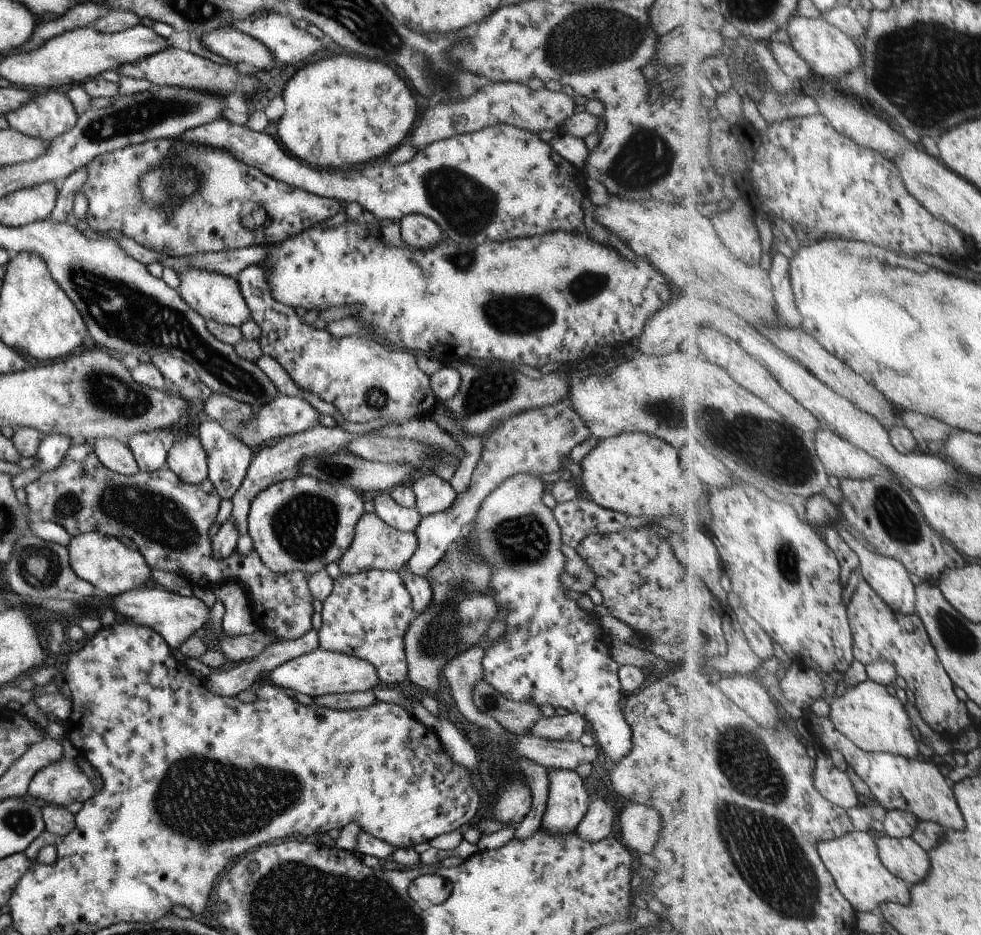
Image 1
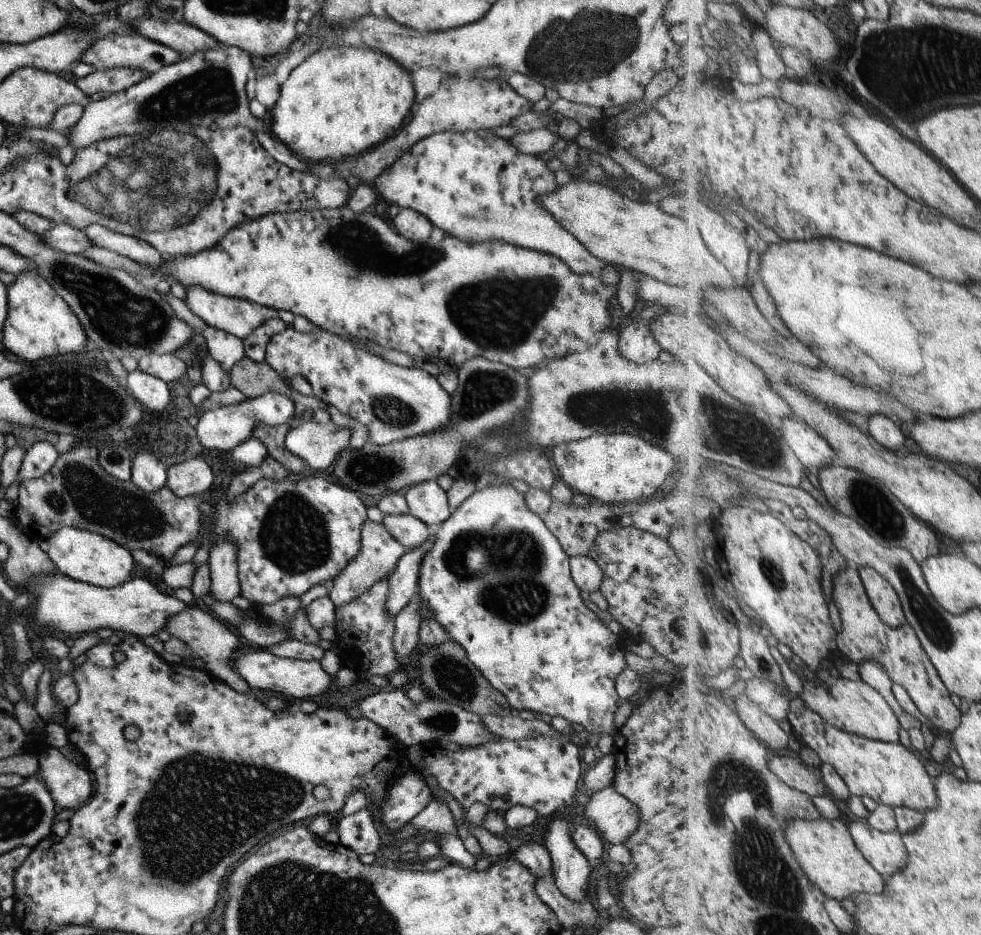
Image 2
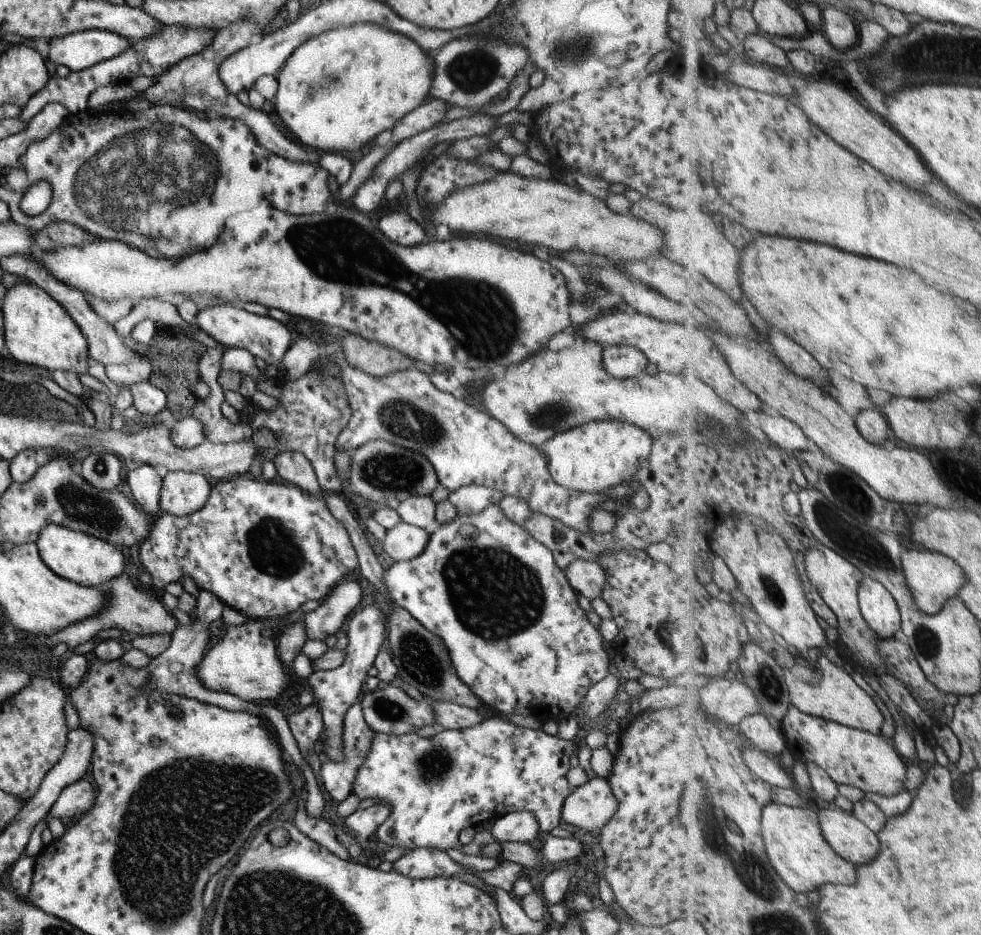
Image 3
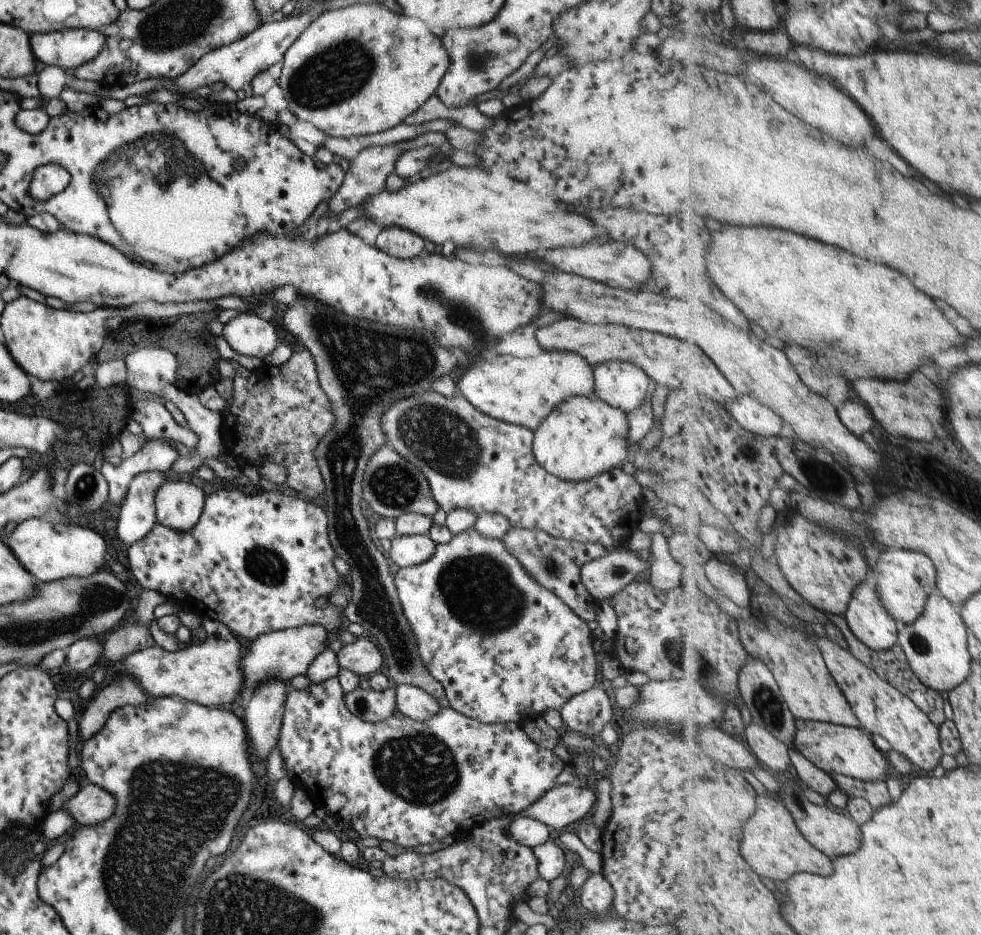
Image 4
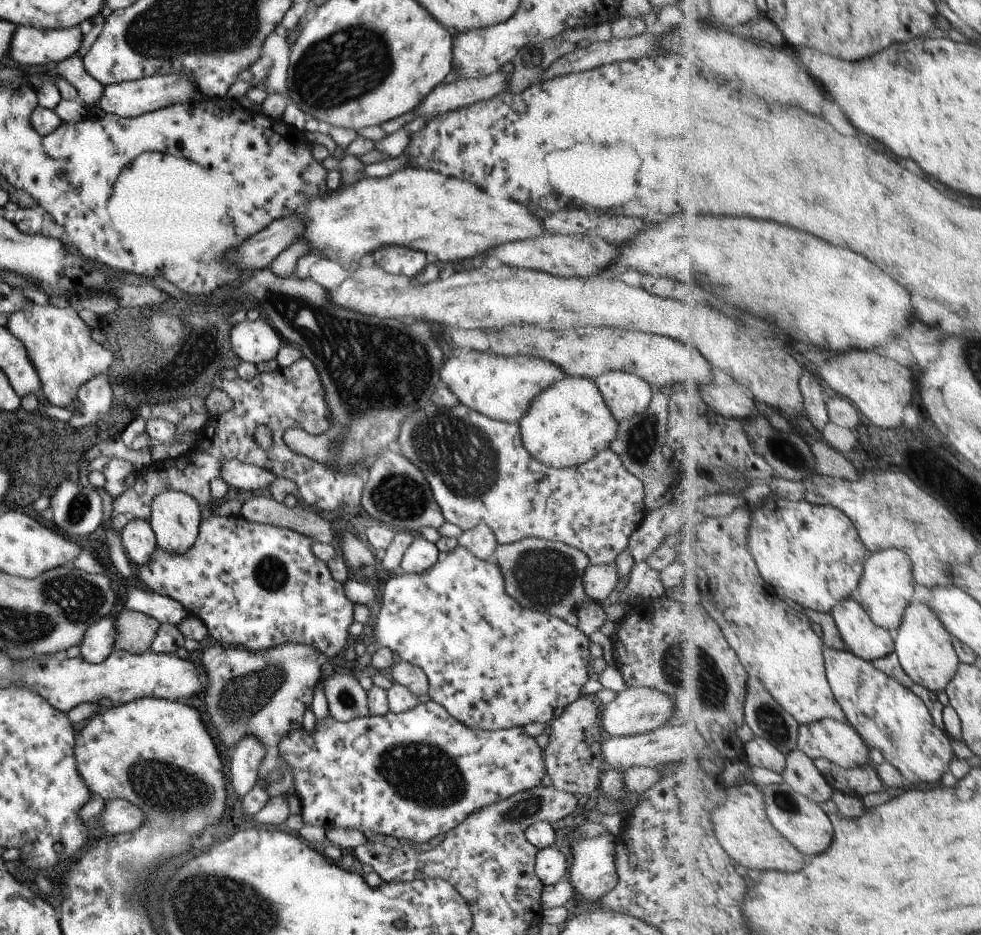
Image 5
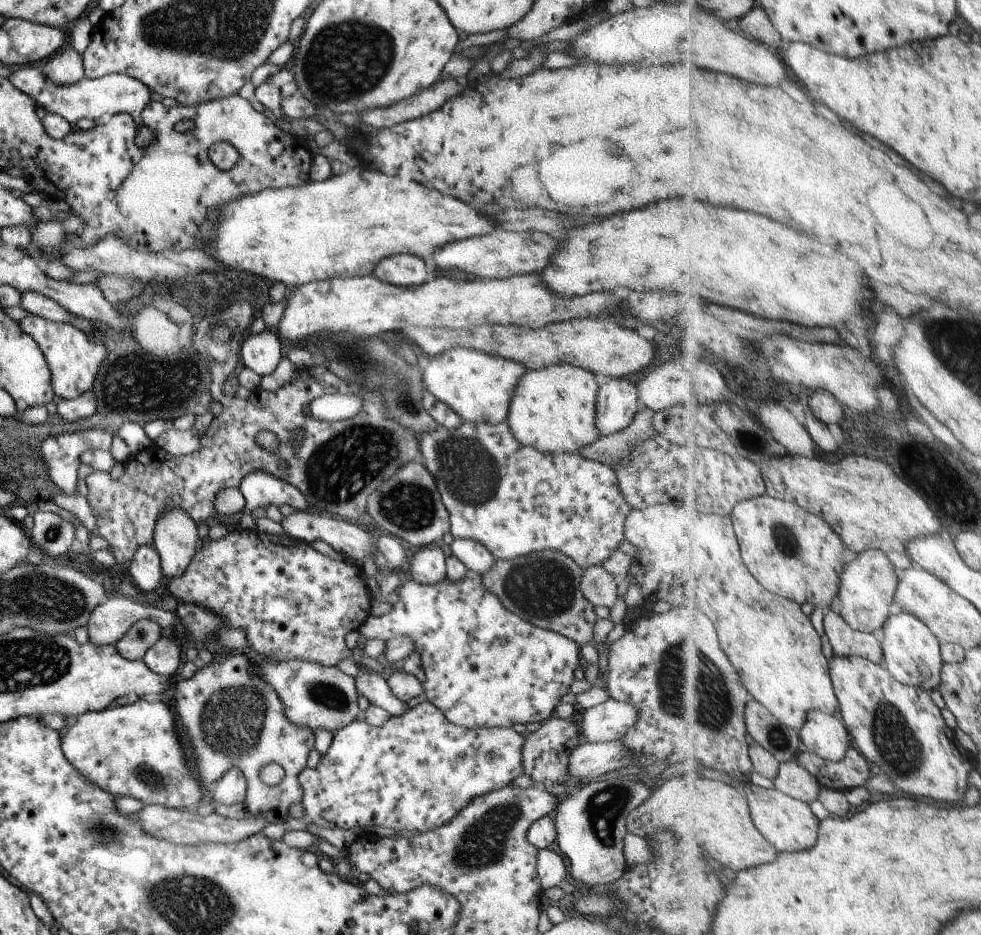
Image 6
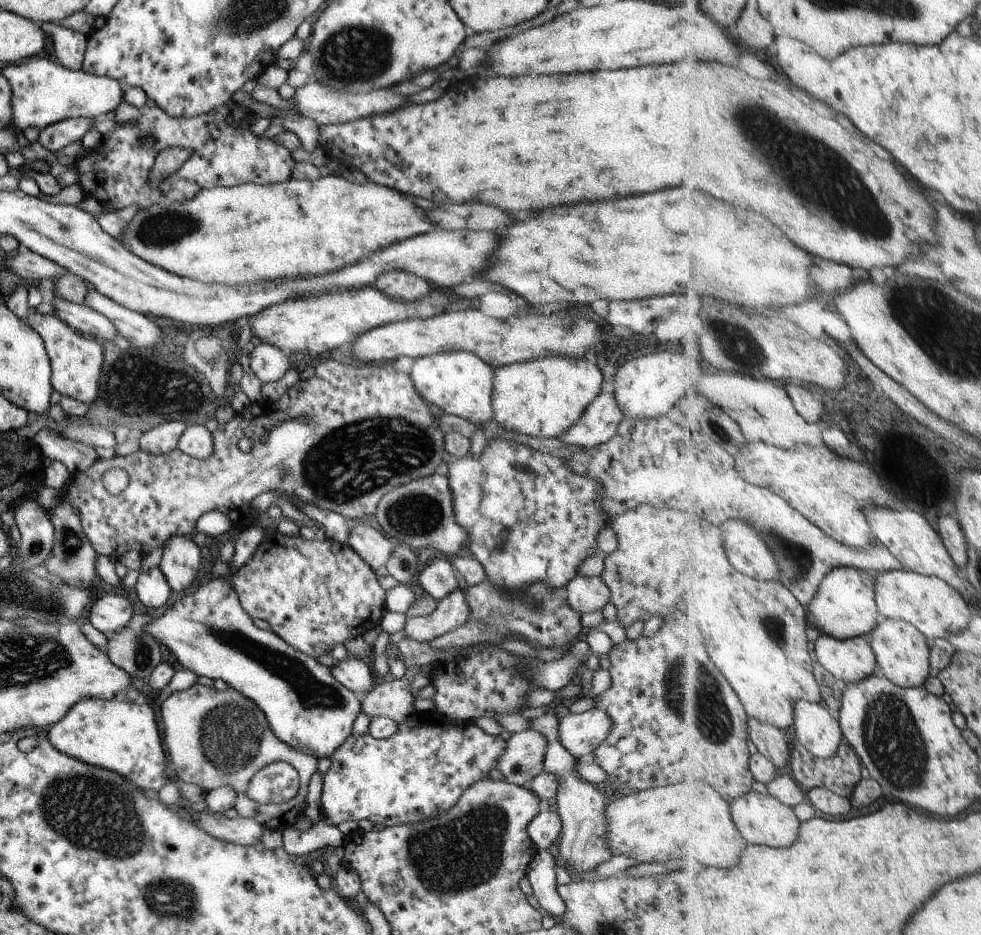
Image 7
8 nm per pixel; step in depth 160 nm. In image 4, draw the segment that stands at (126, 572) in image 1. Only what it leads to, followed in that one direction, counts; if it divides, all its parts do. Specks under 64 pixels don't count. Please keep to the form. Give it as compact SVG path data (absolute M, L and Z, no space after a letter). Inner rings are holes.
M27 518L17 525L6 529L2 535L3 544L11 554L21 562L21 566L31 574L34 580L48 583L67 578L67 576L89 576L98 573L107 559L105 545L101 536L72 522L51 524L38 518Z

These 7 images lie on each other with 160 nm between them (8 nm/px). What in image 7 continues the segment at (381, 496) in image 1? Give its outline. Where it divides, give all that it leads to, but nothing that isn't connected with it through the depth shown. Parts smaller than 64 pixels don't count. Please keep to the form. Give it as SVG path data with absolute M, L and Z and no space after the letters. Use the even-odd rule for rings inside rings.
M433 558L431 564L421 565L414 578L414 583L436 602L451 594L455 588L459 588L458 582L450 560L443 558Z

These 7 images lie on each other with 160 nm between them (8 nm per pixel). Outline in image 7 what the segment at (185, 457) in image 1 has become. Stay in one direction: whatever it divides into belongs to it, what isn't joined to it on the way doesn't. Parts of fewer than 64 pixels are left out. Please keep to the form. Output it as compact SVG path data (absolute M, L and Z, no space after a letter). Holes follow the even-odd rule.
M187 535L171 536L162 550L158 568L170 592L181 592L191 586L201 562L200 550L192 538Z

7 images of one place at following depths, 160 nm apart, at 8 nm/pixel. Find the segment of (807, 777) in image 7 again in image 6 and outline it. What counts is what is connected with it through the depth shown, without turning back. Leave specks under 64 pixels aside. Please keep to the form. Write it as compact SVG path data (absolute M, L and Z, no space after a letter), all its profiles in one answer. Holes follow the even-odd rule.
M855 746L847 750L845 760L840 762L824 760L808 749L800 752L797 758L801 766L819 780L822 787L829 789L849 791L852 788L865 787L873 776L869 768L871 764Z

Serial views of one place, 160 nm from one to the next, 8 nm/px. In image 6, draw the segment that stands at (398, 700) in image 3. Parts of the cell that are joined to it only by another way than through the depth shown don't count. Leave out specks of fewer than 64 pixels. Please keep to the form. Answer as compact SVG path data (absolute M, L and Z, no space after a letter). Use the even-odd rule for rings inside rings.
M248 649L247 655L249 662L259 666L259 678L275 690L277 698L283 704L283 714L291 724L299 728L309 728L311 734L315 734L315 730L325 730L333 734L360 717L353 678L346 676L335 666L324 666L299 658L258 655Z

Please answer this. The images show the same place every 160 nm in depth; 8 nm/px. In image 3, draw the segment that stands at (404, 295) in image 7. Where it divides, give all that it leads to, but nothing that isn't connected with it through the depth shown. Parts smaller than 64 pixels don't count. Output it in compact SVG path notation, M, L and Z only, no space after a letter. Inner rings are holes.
M405 211L391 212L381 217L377 225L381 234L391 242L403 246L415 246L423 242L423 228L413 218L409 218Z

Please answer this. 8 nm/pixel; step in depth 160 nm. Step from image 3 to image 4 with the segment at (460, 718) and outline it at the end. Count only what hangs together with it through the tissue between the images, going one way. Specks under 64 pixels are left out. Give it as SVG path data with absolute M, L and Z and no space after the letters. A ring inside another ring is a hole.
M397 685L393 694L396 710L410 720L425 720L439 712L437 700L412 685Z

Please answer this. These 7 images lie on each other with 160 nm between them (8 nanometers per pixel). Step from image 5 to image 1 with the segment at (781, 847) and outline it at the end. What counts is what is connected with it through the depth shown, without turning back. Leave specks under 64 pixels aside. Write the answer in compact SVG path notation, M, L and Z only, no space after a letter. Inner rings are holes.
M859 830L847 832L834 840L821 840L817 844L817 850L827 870L831 872L837 888L851 902L855 910L879 913L881 902L896 904L911 902L911 887L887 870L887 866L879 858L879 848L871 834Z

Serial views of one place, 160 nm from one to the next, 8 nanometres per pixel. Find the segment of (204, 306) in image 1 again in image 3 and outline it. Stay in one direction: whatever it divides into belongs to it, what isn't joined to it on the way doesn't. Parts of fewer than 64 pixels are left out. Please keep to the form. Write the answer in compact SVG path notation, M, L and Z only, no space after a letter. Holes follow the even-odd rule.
M228 302L206 309L198 309L194 322L201 331L211 336L217 343L225 347L245 349L254 357L261 358L271 372L279 367L283 353L290 347L289 332L285 329L285 325L270 317L249 313L237 304Z

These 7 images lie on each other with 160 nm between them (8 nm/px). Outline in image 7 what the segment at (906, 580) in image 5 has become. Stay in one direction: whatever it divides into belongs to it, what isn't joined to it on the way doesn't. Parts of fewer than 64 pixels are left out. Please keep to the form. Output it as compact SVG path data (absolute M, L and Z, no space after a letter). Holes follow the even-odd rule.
M838 567L829 572L819 586L819 591L811 606L807 607L807 622L820 636L831 636L837 640L868 638L881 617L875 598L875 576L877 573L857 568Z

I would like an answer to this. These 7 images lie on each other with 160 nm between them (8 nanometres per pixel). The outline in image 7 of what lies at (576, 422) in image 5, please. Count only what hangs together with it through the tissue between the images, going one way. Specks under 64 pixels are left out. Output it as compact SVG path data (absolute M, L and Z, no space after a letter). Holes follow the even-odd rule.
M545 356L529 362L507 364L493 368L493 390L491 390L491 418L505 430L534 438L557 438L569 426L577 422L583 410L604 388L600 368L583 357Z

